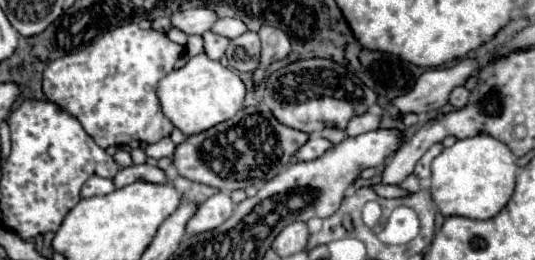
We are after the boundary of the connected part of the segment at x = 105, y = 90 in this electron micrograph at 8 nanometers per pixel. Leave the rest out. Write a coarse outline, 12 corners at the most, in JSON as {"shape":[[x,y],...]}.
{"shape":[[127,23],[49,61],[43,93],[103,149],[173,131],[185,47]]}

